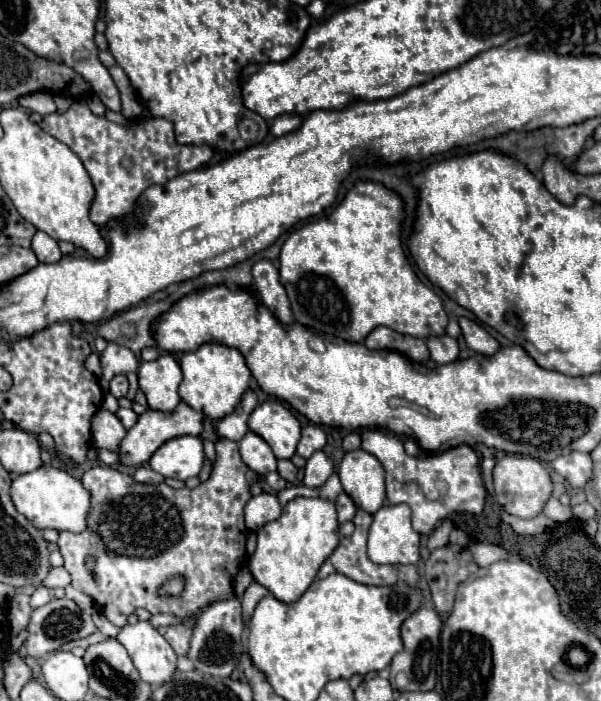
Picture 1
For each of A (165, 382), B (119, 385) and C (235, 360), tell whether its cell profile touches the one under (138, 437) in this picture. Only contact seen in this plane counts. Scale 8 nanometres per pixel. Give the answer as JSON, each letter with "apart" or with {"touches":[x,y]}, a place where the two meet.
{"A":{"touches":[164,411]},"B":"apart","C":{"touches":[193,408]}}

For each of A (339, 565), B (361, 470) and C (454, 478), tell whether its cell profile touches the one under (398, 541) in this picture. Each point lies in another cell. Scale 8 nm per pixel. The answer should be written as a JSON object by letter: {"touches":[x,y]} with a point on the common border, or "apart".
{"A":{"touches":[380,563]},"B":{"touches":[380,507]},"C":{"touches":[410,516]}}

